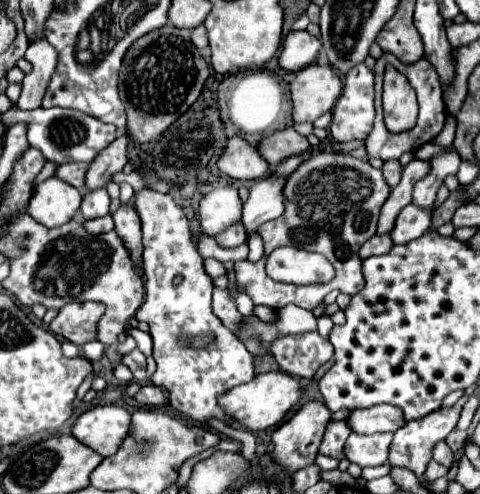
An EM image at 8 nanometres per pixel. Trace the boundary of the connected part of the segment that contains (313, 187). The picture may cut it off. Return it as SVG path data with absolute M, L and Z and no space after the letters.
M326 150L314 152L308 162L304 162L296 172L292 172L290 182L286 182L286 210L284 210L282 218L276 218L274 222L266 222L258 228L258 234L264 240L264 258L274 248L280 248L280 246L296 246L296 248L320 252L330 260L330 264L336 270L336 276L330 282L330 288L336 288L350 296L356 294L364 286L362 260L358 256L358 250L366 240L370 240L376 234L380 208L386 202L388 194L390 194L390 188L382 176L382 172L372 168L366 160L330 154Z

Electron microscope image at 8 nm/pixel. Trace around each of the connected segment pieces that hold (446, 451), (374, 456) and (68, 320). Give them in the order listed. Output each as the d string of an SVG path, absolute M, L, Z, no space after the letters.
M438 442L438 444L436 444L436 448L434 448L434 460L436 460L438 464L444 464L446 468L452 466L452 462L454 462L454 452L448 448L446 442Z
M350 434L344 446L344 456L358 464L358 466L380 466L388 462L388 450L390 450L392 434L372 434L372 436L360 436Z
M72 302L60 308L58 316L50 322L50 330L66 340L82 346L96 340L98 320L104 314L100 302Z

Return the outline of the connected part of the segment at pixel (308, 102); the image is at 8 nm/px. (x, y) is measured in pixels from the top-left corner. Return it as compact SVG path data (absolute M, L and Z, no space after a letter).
M310 64L302 68L290 80L292 120L314 122L318 116L334 108L340 90L342 90L342 82L330 66Z

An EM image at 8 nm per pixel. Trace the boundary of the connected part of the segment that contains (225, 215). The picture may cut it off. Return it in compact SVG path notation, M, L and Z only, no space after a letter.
M220 186L200 200L200 228L214 236L236 222L242 222L242 200L232 186Z

